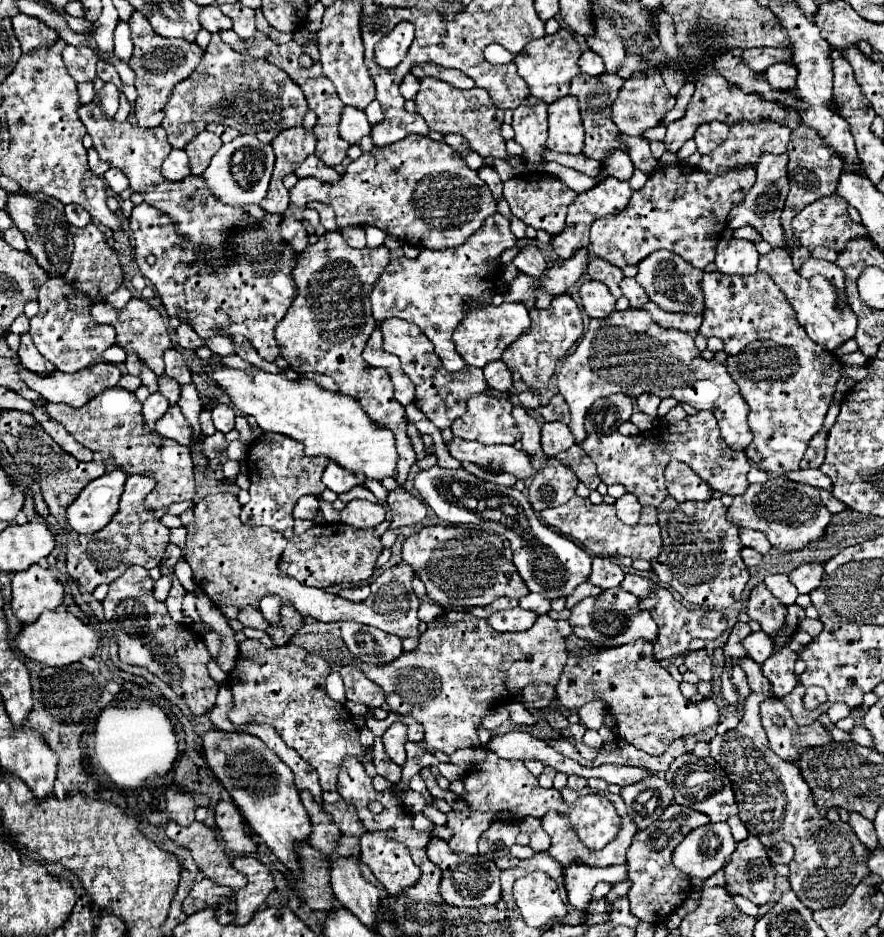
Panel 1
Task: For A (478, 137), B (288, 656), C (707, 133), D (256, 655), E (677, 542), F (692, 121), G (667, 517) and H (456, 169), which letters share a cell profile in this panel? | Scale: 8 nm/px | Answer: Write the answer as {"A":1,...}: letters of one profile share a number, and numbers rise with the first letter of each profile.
{"A":1,"B":2,"C":3,"D":2,"E":4,"F":5,"G":4,"H":6}

